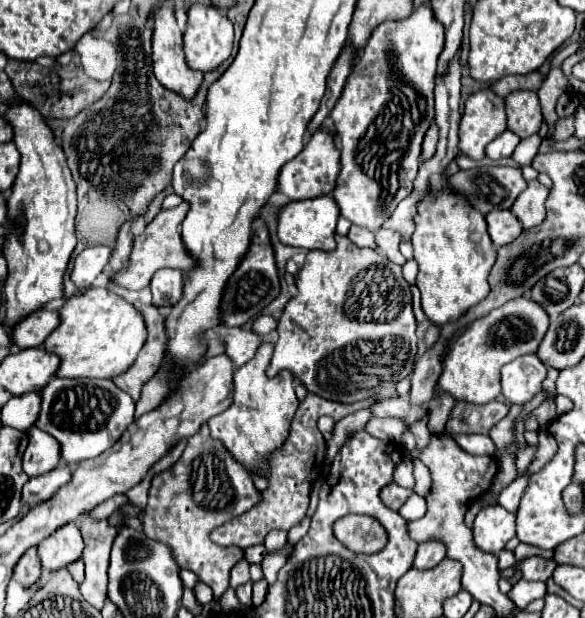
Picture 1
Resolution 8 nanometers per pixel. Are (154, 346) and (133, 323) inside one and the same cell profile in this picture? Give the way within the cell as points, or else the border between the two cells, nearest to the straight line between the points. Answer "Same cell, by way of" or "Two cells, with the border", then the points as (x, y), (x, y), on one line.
Two cells, with the border (113, 380), (129, 370), (148, 337), (143, 316), (135, 309), (133, 304)

